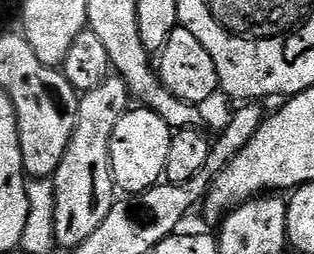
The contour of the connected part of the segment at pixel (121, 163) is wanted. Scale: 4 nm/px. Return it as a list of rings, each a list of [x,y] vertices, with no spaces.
[[[131,108],[124,116],[120,116],[120,124],[116,124],[116,132],[112,132],[110,159],[115,187],[123,195],[142,194],[163,181],[171,137],[170,126],[164,124],[164,120],[160,120],[155,110]]]

